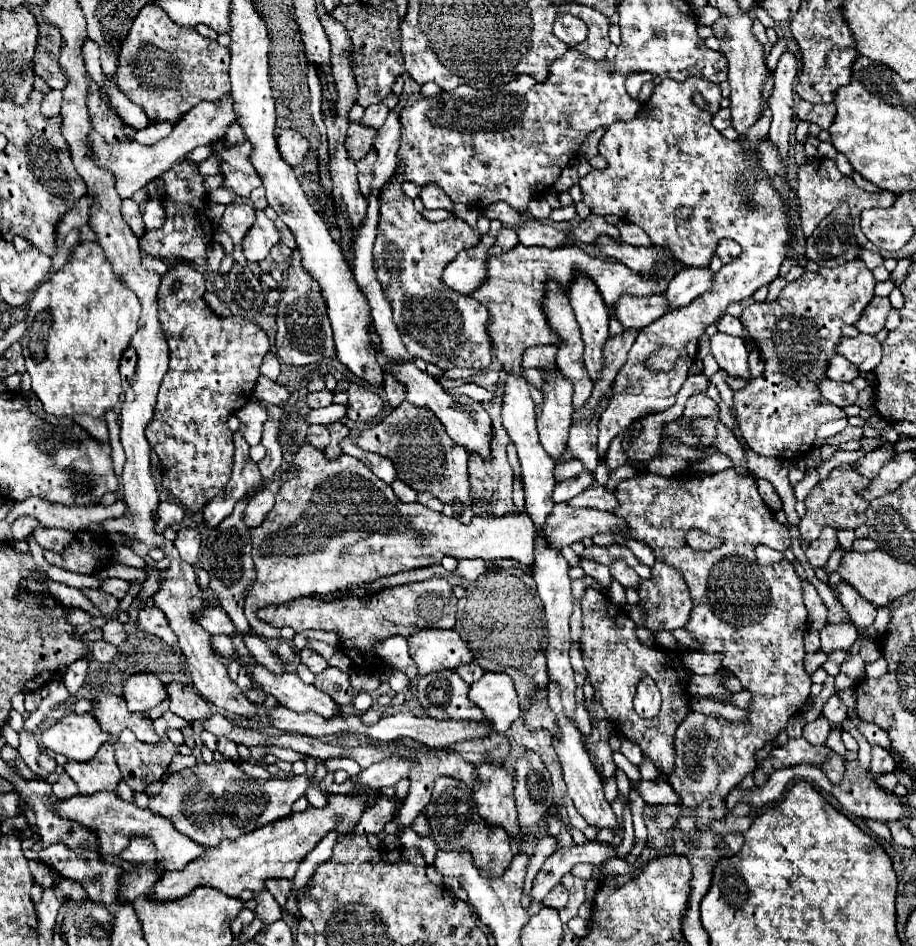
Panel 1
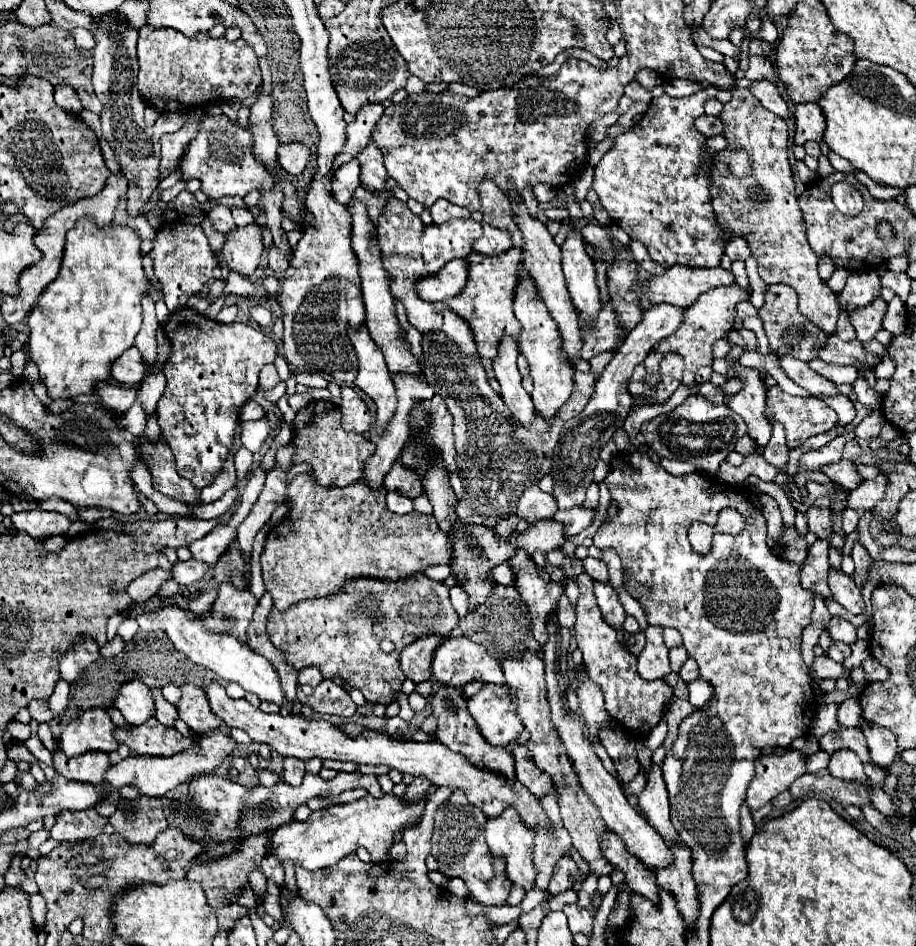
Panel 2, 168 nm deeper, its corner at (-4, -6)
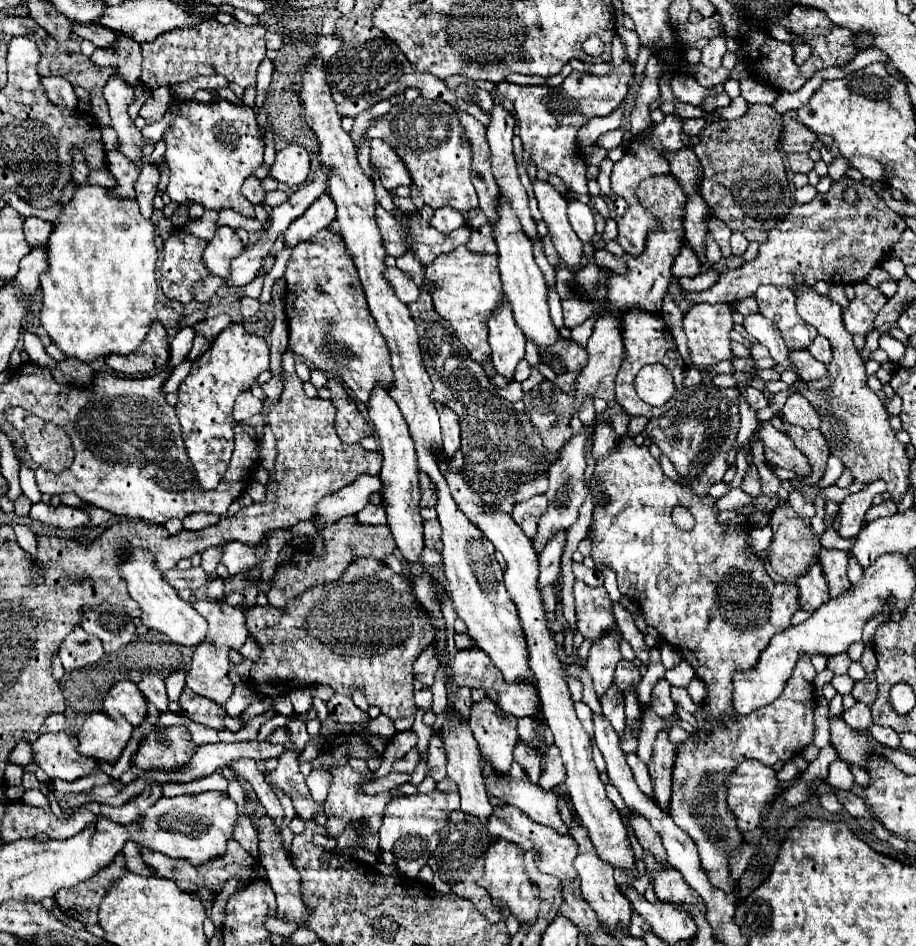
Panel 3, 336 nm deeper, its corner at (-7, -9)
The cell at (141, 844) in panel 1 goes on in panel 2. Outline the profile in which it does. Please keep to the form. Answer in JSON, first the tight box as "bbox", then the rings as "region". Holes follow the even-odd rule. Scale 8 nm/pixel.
{"bbox":[109,796,167,844],"region":[[[141,796],[129,802],[129,808],[137,808],[137,816],[125,816],[119,810],[109,818],[109,824],[129,844],[153,844],[155,836],[167,828],[161,798]]]}

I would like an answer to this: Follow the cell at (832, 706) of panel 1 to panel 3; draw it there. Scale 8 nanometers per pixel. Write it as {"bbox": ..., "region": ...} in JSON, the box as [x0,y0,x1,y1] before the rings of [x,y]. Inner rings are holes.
{"bbox":[842,703,872,729],"region":[[[856,703],[854,707],[846,709],[842,713],[842,719],[852,727],[852,729],[868,729],[872,725],[872,715],[870,707],[866,703]]]}

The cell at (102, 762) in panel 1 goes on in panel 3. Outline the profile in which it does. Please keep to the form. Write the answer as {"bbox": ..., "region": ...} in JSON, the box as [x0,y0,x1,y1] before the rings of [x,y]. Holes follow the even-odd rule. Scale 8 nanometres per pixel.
{"bbox":[32,733,100,779],"region":[[[46,733],[32,743],[32,761],[50,779],[78,779],[82,775],[100,773],[98,765],[90,757],[82,757],[76,747],[78,740],[66,733]]]}

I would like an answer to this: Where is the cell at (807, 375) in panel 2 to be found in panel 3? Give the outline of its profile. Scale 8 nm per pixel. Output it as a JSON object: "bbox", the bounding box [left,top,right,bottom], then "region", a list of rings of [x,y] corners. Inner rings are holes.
{"bbox":[742,313,794,371],"region":[[[754,313],[754,315],[744,317],[742,325],[744,325],[744,329],[748,331],[750,337],[756,337],[758,343],[762,343],[770,351],[770,355],[778,361],[778,365],[794,371],[794,365],[788,359],[788,347],[782,339],[778,327],[774,327],[774,323],[770,323],[770,319],[766,319],[760,313]]]}

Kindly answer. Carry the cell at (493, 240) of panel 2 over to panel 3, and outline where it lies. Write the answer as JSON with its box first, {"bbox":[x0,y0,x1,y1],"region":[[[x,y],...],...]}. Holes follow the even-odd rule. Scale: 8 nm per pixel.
{"bbox":[466,223,496,255],"region":[[[490,223],[472,229],[472,235],[470,235],[466,247],[468,247],[470,251],[480,253],[480,255],[482,255],[482,253],[496,253],[496,243],[494,243],[494,237],[492,237],[492,227],[490,227]]]}

